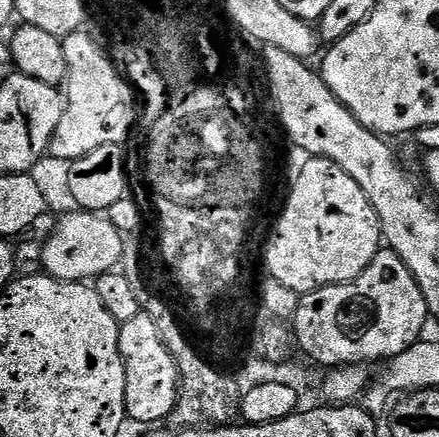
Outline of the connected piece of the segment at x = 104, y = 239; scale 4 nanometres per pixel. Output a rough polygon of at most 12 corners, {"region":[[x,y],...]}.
{"region":[[62,214],[41,253],[46,274],[84,282],[122,262],[106,216]]}

